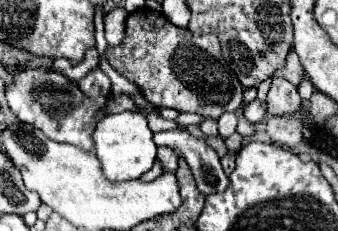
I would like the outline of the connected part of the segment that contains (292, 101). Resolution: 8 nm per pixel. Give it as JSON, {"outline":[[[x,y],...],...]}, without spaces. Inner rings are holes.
{"outline":[[[274,78],[272,88],[266,96],[266,112],[268,116],[282,116],[282,114],[294,114],[302,110],[302,98],[298,96],[298,90],[284,78]]]}

